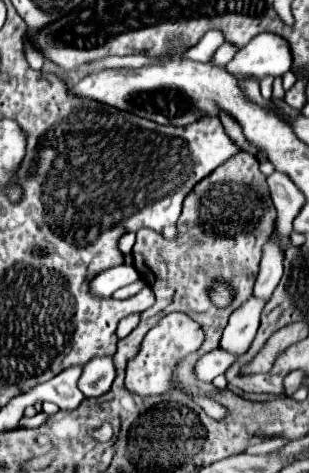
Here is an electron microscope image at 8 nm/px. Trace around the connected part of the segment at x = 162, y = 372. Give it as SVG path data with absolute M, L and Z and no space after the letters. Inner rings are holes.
M170 313L166 315L154 329L150 329L140 345L140 349L148 351L148 369L146 369L146 355L144 351L138 351L138 355L134 359L128 361L126 365L126 387L132 393L138 395L158 395L170 389L170 377L172 377L172 367L176 365L178 359L186 357L188 353L196 351L200 347L204 339L204 333L200 329L200 325L190 319L184 313ZM182 333L182 335L178 335ZM180 341L180 343L178 343Z

